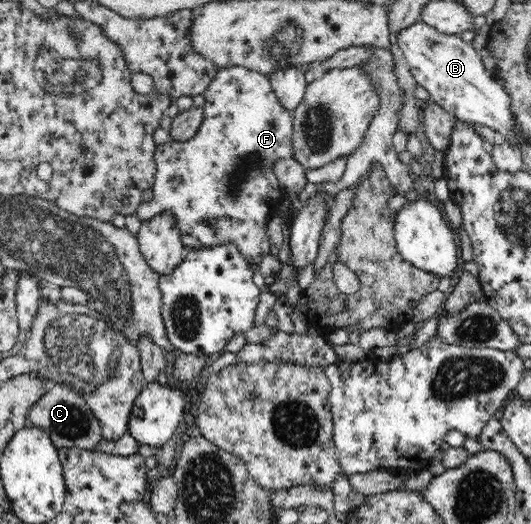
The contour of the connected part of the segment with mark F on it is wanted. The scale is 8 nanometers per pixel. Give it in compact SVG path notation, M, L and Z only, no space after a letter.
M243 66L220 69L203 96L204 118L196 134L186 142L170 140L157 146L153 198L138 205L135 213L142 221L149 221L158 214L170 213L186 250L230 243L256 270L269 253L267 222L275 215L281 197L286 194L275 175L274 163L295 158L293 113L280 104L269 77Z

